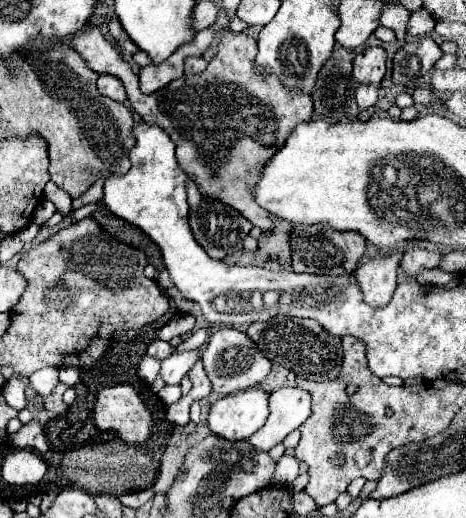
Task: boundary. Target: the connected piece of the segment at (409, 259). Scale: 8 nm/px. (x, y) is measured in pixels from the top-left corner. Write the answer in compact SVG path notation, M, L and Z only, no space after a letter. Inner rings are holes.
M409 248L405 252L403 260L401 260L401 268L411 278L415 278L425 268L437 268L441 258L443 258L441 252L431 252L431 250L425 250L425 248Z

